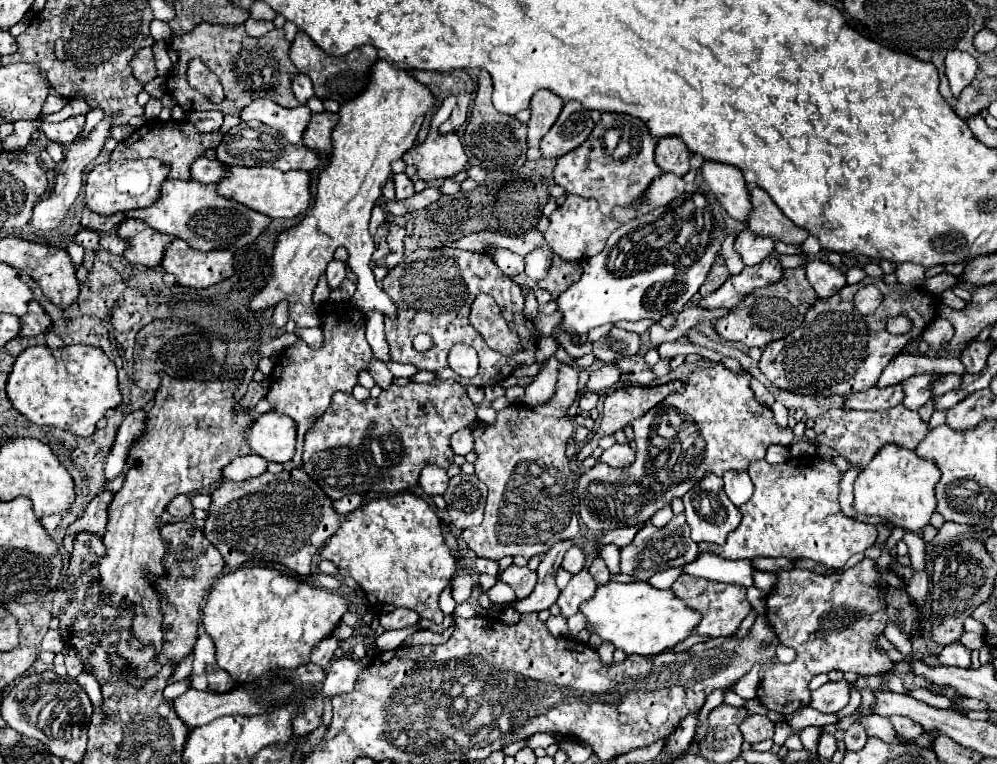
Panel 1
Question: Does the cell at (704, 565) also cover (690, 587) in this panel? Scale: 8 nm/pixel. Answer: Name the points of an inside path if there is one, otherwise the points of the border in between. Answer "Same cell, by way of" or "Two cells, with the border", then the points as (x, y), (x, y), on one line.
Two cells, with the border (682, 573), (688, 574), (689, 576), (694, 576), (695, 578), (704, 578), (707, 580), (712, 580), (713, 582), (744, 586), (746, 589)

